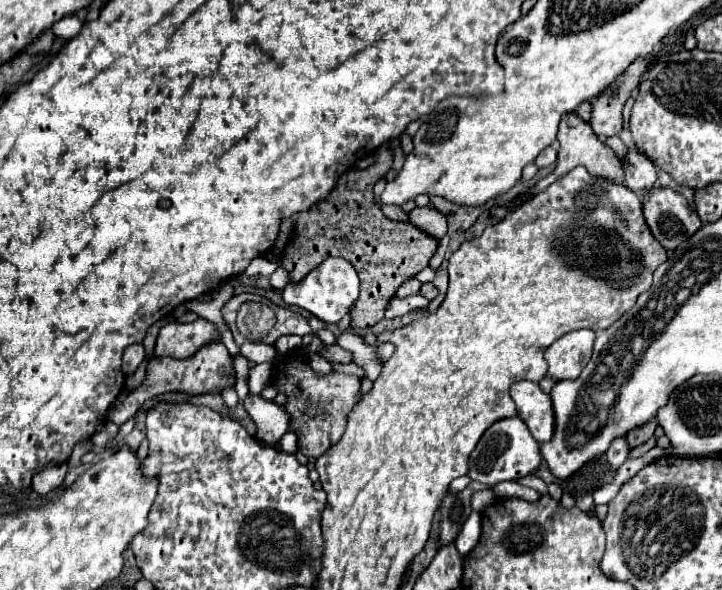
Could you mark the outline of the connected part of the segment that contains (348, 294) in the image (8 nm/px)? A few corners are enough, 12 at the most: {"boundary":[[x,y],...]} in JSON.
{"boundary":[[327,258],[282,291],[287,304],[337,324],[359,296],[357,272]]}

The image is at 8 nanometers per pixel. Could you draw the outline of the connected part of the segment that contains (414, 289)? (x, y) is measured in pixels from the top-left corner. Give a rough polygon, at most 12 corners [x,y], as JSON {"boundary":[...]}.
{"boundary":[[413,278],[403,282],[397,290],[397,298],[417,294],[421,282]]}

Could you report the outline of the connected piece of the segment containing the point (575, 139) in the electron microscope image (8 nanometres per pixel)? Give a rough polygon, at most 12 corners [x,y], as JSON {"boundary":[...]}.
{"boundary":[[577,112],[563,114],[557,168],[533,184],[543,192],[575,166],[623,184],[621,160]]}

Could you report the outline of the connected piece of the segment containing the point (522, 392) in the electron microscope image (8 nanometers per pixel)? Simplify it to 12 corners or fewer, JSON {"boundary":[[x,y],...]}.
{"boundary":[[529,380],[511,384],[517,416],[537,442],[555,428],[549,394]]}

